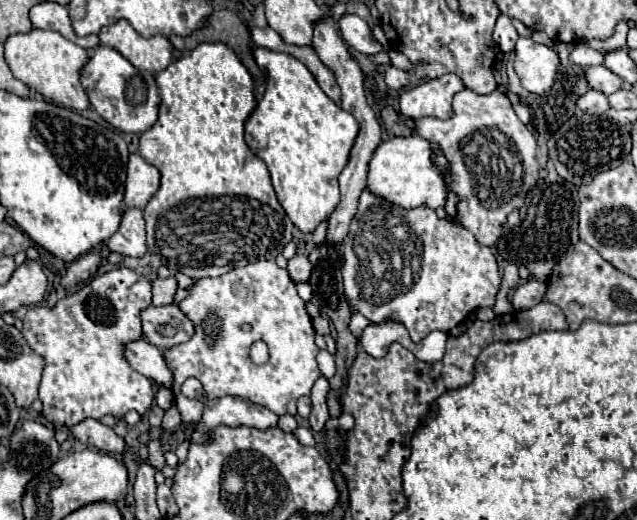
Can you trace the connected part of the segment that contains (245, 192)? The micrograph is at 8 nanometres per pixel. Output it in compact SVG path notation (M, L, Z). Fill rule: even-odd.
M201 43L197 45L187 57L181 57L177 61L173 61L165 71L161 71L157 75L157 87L159 87L159 95L161 95L161 107L159 107L159 117L157 123L147 129L141 139L139 139L139 153L141 157L155 165L161 171L161 187L159 191L153 195L153 199L147 203L147 207L143 209L145 213L145 221L147 221L147 245L149 251L159 255L163 265L167 265L173 273L183 273L191 279L201 279L201 277L217 277L219 269L235 269L235 267L243 267L251 261L257 259L269 259L273 261L279 253L283 253L285 245L291 241L291 231L293 231L293 223L291 219L285 215L283 207L279 205L273 185L271 185L271 177L269 177L269 169L267 165L247 147L245 143L245 121L249 119L249 115L255 111L257 101L255 101L255 93L253 93L253 79L247 71L247 67L239 61L239 57L235 55L235 51L231 47L227 47L225 43Z

